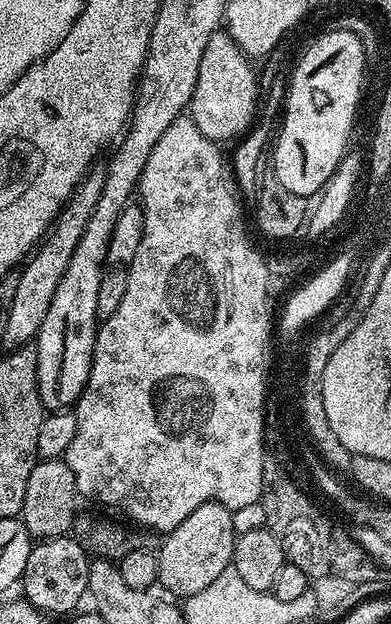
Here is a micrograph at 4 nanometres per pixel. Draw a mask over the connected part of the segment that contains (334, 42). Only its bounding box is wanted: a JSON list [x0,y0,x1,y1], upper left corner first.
[272,27,368,198]

